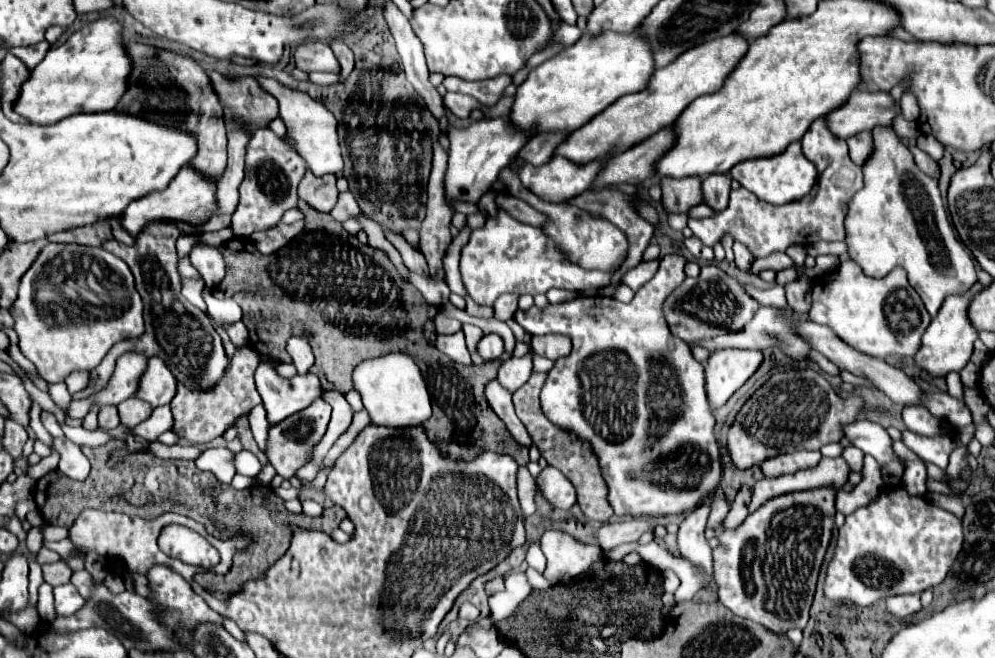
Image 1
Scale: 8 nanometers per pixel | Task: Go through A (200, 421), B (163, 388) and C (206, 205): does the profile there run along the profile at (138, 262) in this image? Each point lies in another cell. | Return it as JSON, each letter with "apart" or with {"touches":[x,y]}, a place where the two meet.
{"A":{"touches":[208,389]},"B":{"touches":[166,366]},"C":{"touches":[154,223]}}

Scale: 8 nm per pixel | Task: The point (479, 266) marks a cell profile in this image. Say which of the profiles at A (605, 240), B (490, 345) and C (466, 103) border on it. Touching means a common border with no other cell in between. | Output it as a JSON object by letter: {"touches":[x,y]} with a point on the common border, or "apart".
{"A":{"touches":[568,259]},"B":"apart","C":"apart"}

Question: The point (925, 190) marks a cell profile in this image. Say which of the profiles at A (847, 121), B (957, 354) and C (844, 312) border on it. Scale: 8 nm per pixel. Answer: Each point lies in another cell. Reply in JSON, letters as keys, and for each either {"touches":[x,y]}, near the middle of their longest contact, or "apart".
{"A":{"touches":[880,126]},"B":{"touches":[944,301]},"C":{"touches":[890,272]}}

